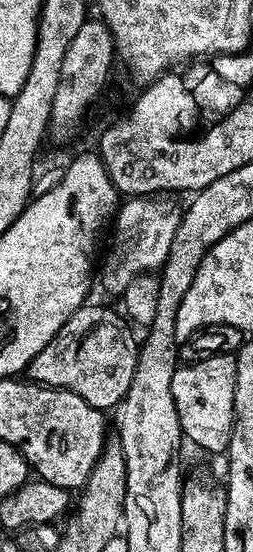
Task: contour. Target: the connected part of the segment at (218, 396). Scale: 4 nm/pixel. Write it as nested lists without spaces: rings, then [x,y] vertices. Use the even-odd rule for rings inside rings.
[[[213,356],[203,360],[191,360],[183,363],[172,374],[172,402],[176,402],[176,414],[180,418],[183,437],[190,440],[198,448],[203,448],[206,452],[225,453],[230,445],[230,435],[232,434],[232,390],[236,390],[236,362],[233,356]]]

